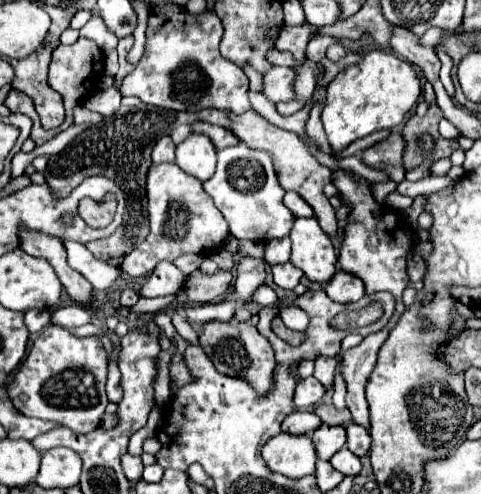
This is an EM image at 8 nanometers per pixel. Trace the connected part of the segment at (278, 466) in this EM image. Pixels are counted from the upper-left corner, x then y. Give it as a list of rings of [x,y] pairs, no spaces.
[[[277,434],[261,448],[263,460],[271,472],[279,472],[287,478],[303,478],[315,472],[315,446],[309,436]]]

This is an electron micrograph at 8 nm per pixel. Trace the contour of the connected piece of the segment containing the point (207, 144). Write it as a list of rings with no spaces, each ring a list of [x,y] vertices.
[[[191,134],[177,146],[177,166],[181,166],[183,172],[195,176],[201,182],[215,174],[215,162],[217,150],[213,142],[203,134]]]

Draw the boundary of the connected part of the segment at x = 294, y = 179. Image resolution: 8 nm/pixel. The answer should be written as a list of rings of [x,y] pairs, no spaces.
[[[201,110],[199,114],[187,114],[187,112],[181,112],[181,114],[175,114],[173,120],[179,120],[179,122],[187,122],[187,124],[193,124],[195,120],[203,120],[203,122],[209,122],[209,124],[217,124],[217,126],[223,126],[223,128],[233,128],[231,132],[241,138],[241,142],[245,142],[249,148],[253,150],[263,150],[263,152],[269,152],[273,156],[273,166],[275,166],[275,172],[277,172],[277,178],[279,178],[279,184],[285,188],[285,190],[295,190],[313,210],[315,210],[315,216],[319,220],[319,226],[325,230],[327,236],[337,236],[337,218],[335,218],[335,208],[331,206],[329,198],[325,196],[323,192],[323,186],[327,182],[331,182],[331,168],[323,166],[317,162],[317,158],[309,152],[309,148],[305,146],[305,142],[295,134],[295,132],[287,132],[287,130],[281,130],[273,124],[269,124],[267,120],[263,120],[259,114],[255,112],[247,112],[247,114],[227,114],[227,110]]]

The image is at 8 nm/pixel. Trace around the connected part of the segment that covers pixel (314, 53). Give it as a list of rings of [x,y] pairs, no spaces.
[[[319,36],[319,38],[311,40],[309,46],[307,46],[307,58],[313,60],[313,62],[319,62],[321,58],[325,58],[325,50],[327,50],[327,46],[333,44],[333,42],[339,42],[339,40],[331,38],[331,36]]]

